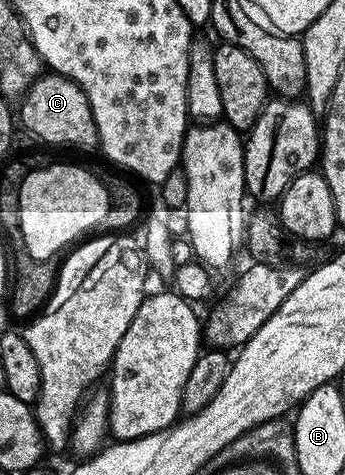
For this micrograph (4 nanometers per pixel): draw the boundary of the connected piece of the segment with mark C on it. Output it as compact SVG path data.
M42 74L41 78L29 86L20 103L20 126L22 123L35 138L53 147L78 147L81 151L89 151L92 147L94 150L98 146L97 126L87 101L87 93L83 93L81 86L65 75Z

